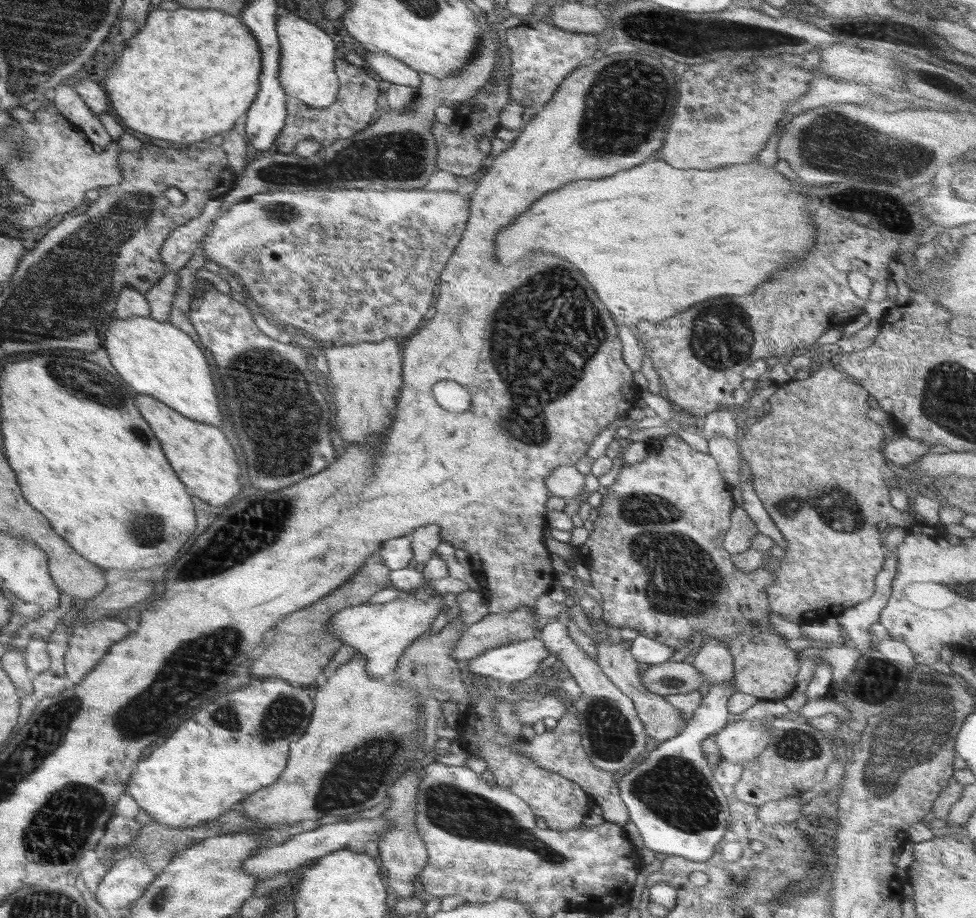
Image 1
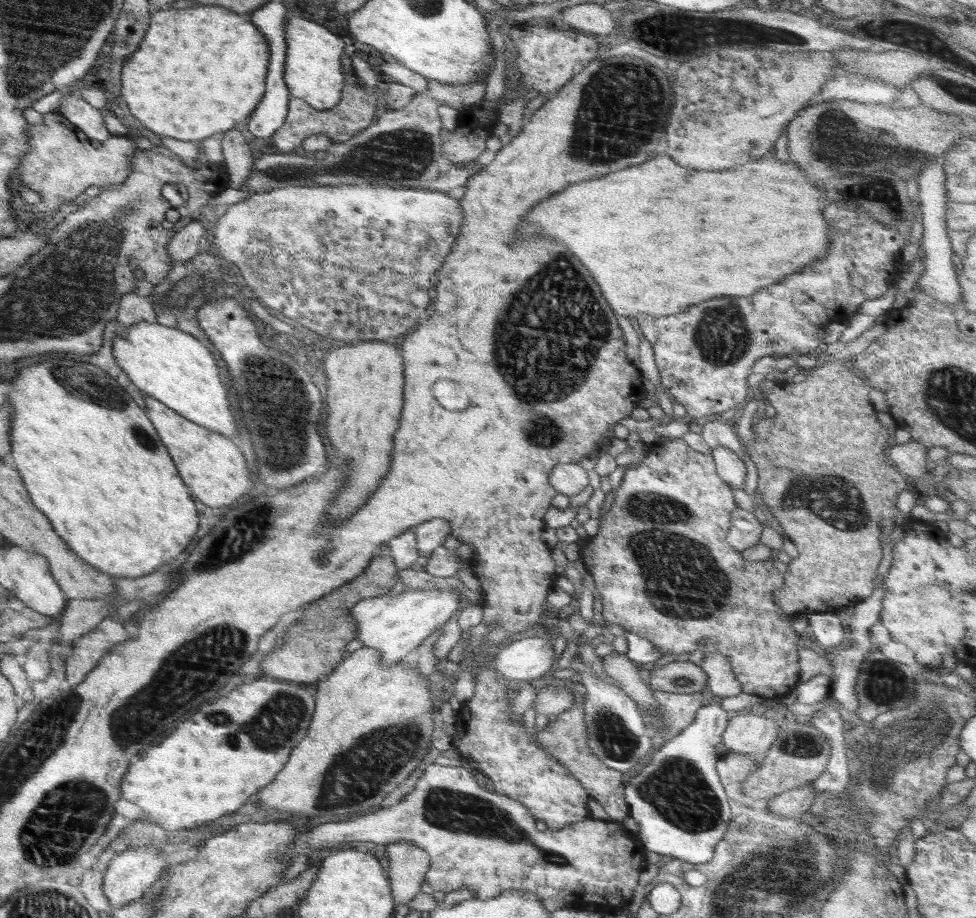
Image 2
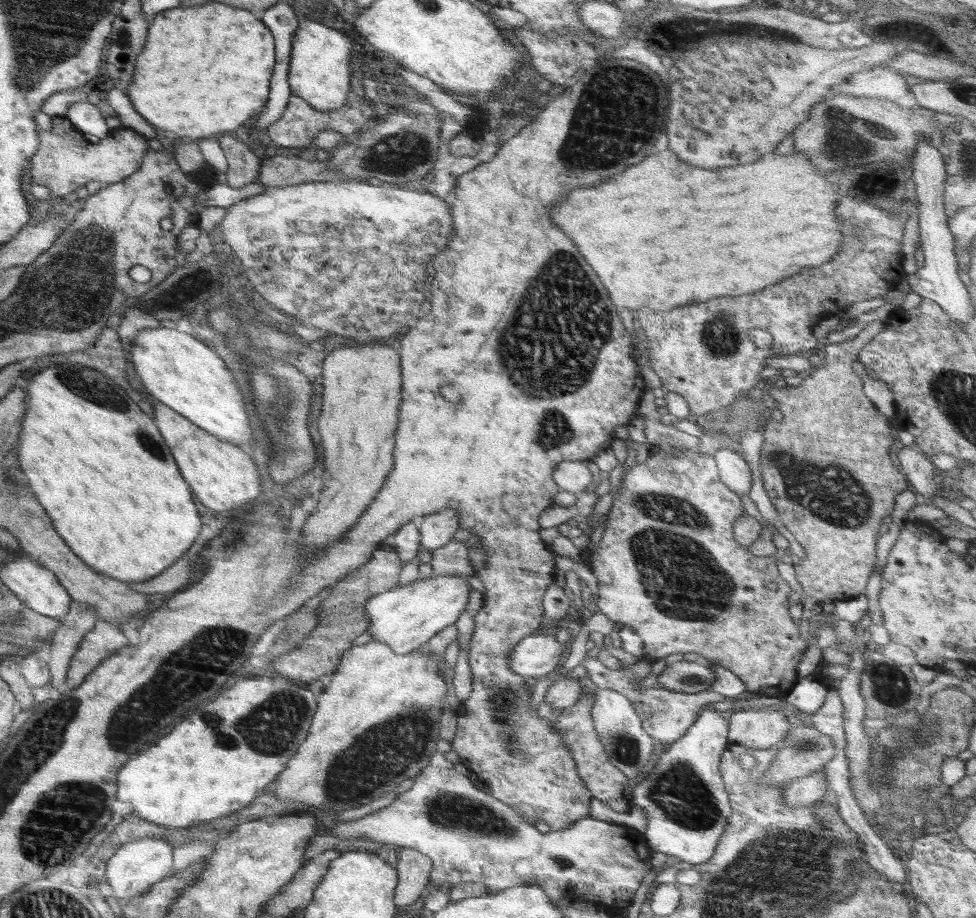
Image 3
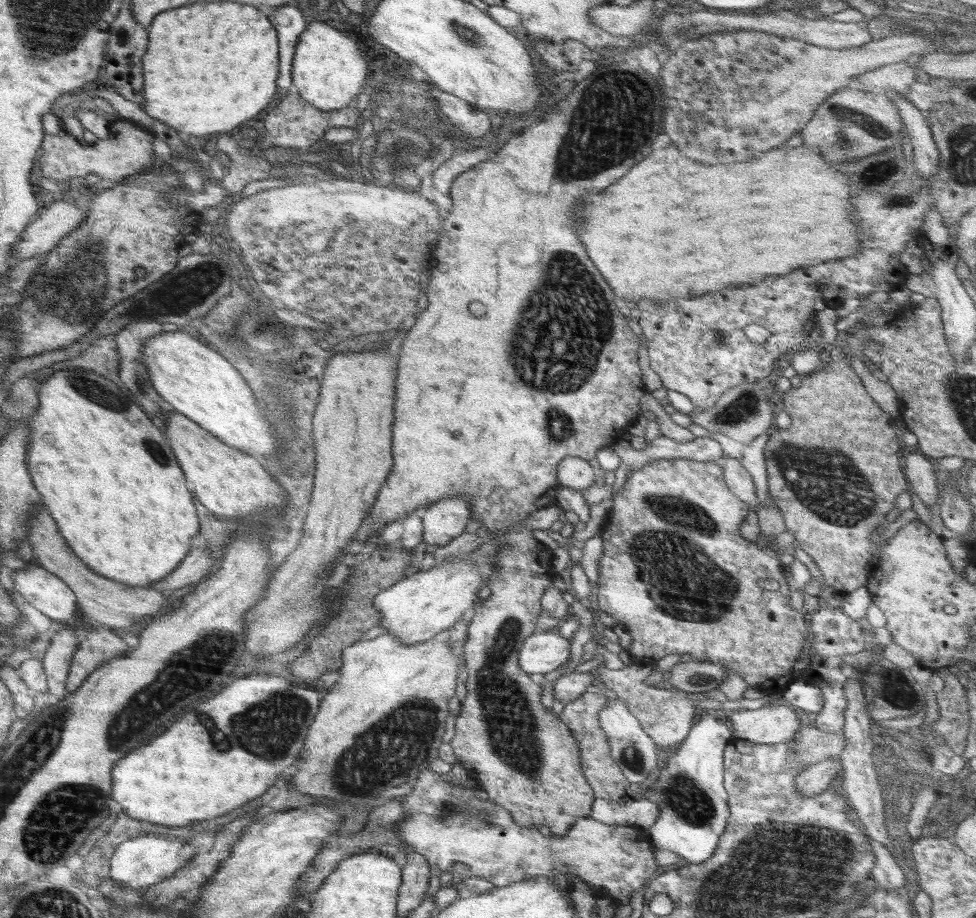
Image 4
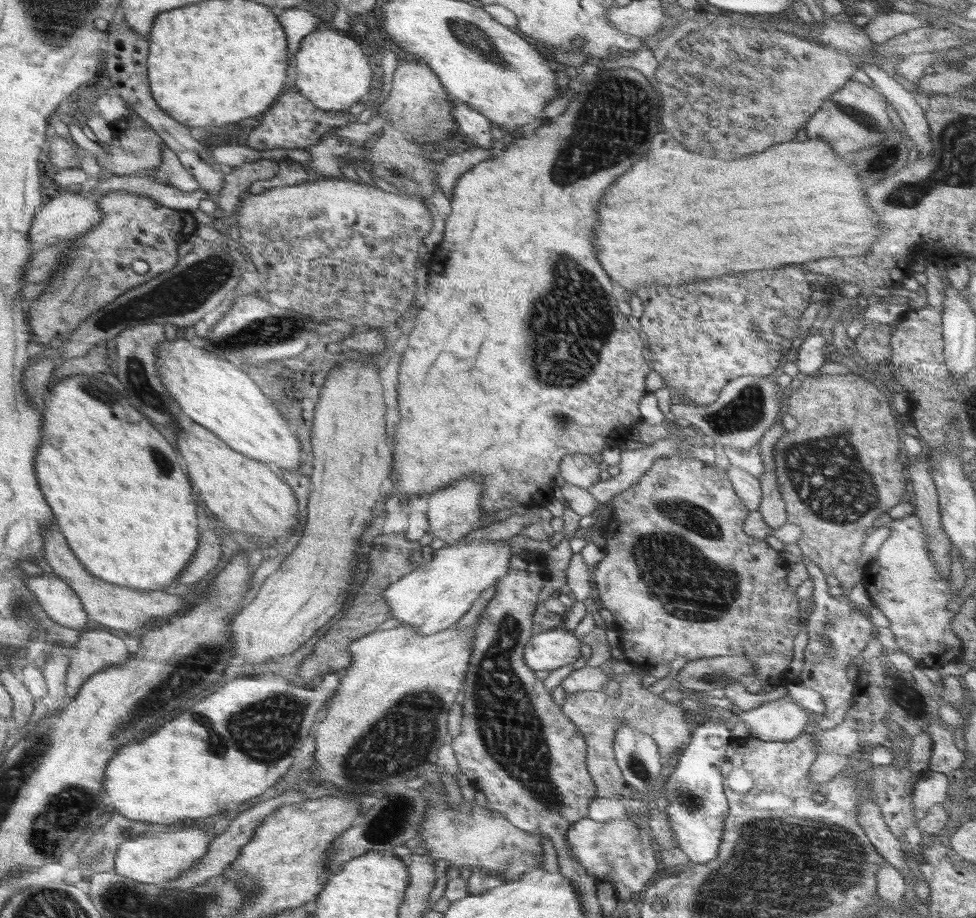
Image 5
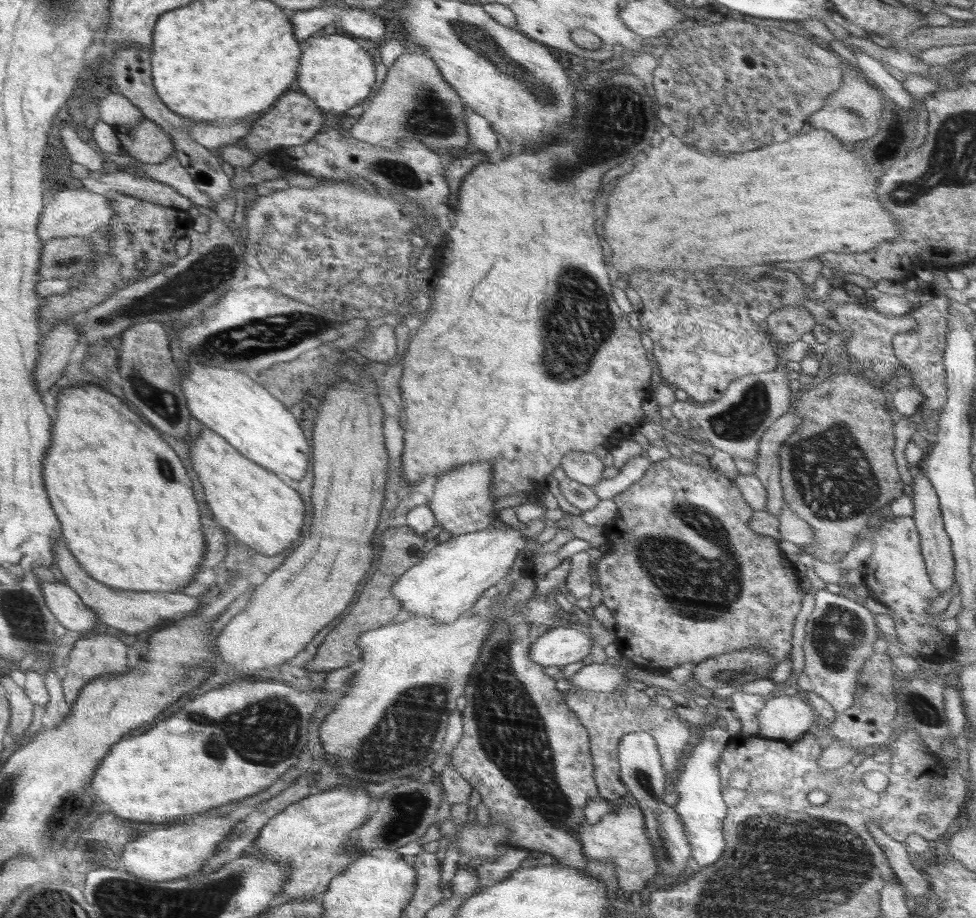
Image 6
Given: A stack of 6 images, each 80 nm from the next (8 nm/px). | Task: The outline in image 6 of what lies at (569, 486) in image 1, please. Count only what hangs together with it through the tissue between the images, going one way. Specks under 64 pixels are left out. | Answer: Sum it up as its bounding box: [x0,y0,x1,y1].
[561,450,605,487]

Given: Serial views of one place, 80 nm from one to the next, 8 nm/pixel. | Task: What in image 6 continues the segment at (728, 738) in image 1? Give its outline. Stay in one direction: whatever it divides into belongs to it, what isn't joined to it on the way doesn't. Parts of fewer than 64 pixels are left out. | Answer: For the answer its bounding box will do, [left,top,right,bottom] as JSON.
[756,690,815,740]

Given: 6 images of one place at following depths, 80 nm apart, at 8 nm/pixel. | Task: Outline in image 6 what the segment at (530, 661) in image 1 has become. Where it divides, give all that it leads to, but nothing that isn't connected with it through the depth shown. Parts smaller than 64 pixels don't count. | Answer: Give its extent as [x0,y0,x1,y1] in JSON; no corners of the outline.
[530,625,592,668]

